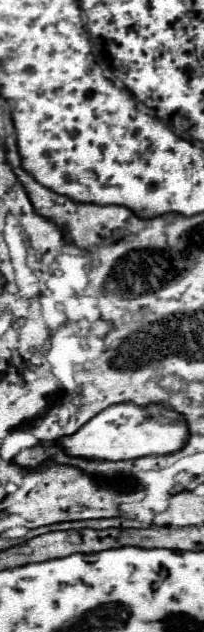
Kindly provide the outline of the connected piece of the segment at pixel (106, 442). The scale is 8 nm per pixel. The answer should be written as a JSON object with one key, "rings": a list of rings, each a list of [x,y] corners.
{"rings":[[[115,404],[99,412],[87,424],[83,424],[75,434],[63,436],[57,444],[67,456],[87,458],[87,460],[129,460],[149,454],[171,454],[183,448],[187,440],[187,426],[181,414],[171,412],[161,406],[139,408],[133,404]]]}

